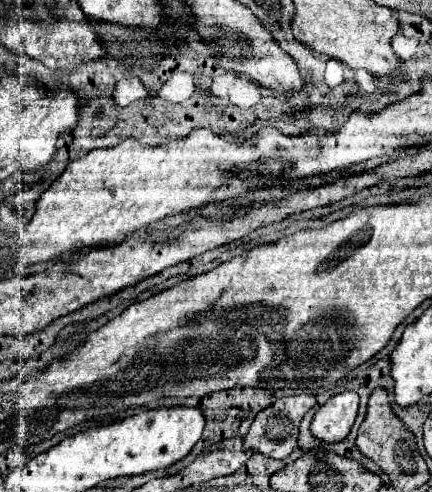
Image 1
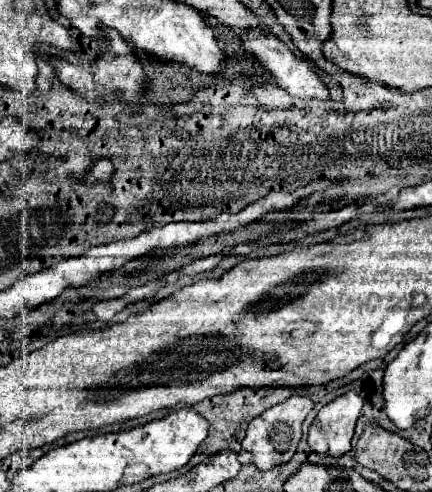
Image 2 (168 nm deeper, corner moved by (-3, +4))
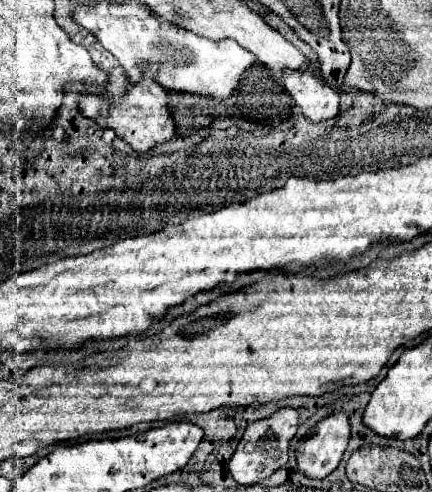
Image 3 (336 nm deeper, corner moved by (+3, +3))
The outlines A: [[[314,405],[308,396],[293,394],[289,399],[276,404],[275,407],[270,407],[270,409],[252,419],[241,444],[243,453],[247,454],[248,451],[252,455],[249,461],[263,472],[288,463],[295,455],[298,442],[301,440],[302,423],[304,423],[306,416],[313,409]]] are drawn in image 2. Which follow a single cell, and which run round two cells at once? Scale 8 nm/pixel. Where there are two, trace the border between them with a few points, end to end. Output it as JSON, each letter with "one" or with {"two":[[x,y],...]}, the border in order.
{"A":"one"}

